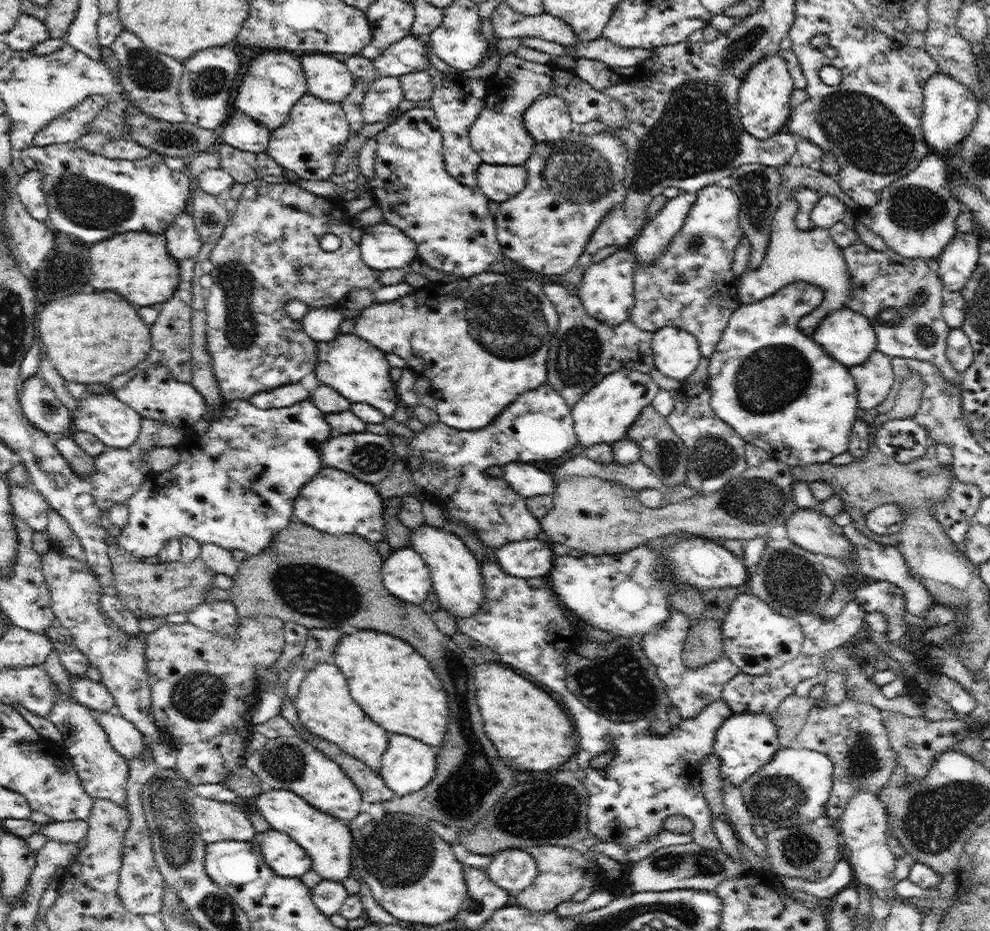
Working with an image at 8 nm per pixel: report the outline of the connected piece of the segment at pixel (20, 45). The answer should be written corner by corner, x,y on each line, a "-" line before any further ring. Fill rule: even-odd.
22,12
12,29
3,34
2,40
14,51
19,52
34,49
48,37
50,34
41,16
34,17

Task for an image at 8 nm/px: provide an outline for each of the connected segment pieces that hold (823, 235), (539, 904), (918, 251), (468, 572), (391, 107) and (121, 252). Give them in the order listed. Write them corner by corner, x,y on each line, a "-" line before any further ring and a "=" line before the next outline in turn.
782,197
778,209
772,217
772,230
770,242
766,249
764,261
752,272
744,272
739,278
737,294
743,305
759,302
764,298
773,296
778,289
794,281
806,281
822,289
823,299
820,307
806,314
799,321
799,328
803,334
811,337
824,318
847,307
851,298
850,271
846,264
843,248
839,247
828,229
812,227
810,230
800,230
795,223
795,214
799,207
792,198
=
536,846
528,850
534,858
538,867
538,874
534,882
524,890
513,896
514,902
529,908
531,912
549,912
555,910
559,904
571,900
579,890
584,888
594,888
596,890
612,890
618,897
624,892
626,886
630,886
630,878
610,879
606,871
588,856
581,854
583,849
570,848
568,846
=
933,152
924,157
916,169
911,170
902,178
890,182
887,187
884,186
876,206
862,208
858,213
860,221
872,232
881,236
888,247
909,259
939,258
944,247
952,241
952,237
957,233
956,217
960,215
963,207
950,192
952,188
949,180
949,162
940,160
938,156
941,155
=
426,523
412,530
410,534
412,547
426,562
429,568
433,589
439,600
439,605
453,616
470,616
480,607
484,607
484,584
480,570
480,561
468,549
462,539
458,538
448,528
436,528
=
396,76
378,77
366,90
362,101
364,125
385,120
405,100
401,80
=
135,231
136,234
116,234
90,248
92,276
88,278
96,290
116,290
134,306
152,306
166,302
174,295
180,282
180,268
176,258
168,254
164,233

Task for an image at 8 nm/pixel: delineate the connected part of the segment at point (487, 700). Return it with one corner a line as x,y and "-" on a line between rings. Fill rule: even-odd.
499,662
476,663
476,698
484,720
484,730
492,738
494,746
498,748
498,754
504,764
520,766
524,770
553,771
570,760
570,756
576,752
576,740
572,736
574,728
568,720
568,714
560,708
560,704
548,696
548,692
540,690
536,684
528,682
526,678
518,676
516,670
508,670
508,666
498,666

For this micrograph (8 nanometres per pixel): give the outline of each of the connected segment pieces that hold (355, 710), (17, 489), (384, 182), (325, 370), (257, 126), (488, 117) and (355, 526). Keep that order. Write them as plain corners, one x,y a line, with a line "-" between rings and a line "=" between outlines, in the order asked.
320,662
312,670
308,670
304,680
300,682
294,700
298,722
309,732
334,742
336,746
340,746
340,750
366,762
374,772
379,774
382,755
388,748
388,732
362,712
358,702
352,700
346,682
346,676
336,668
334,662
=
26,476
28,482
26,484
18,484
18,486
9,486
10,502
14,508
14,514
35,531
42,532
47,527
47,517
49,511
48,502
38,491
28,487
31,477
=
423,106
402,112
402,115
398,116
395,122
392,122
387,128
380,131
376,135
377,150
374,178
368,180
368,189
370,189
370,191
374,193
374,197
376,197
376,206
384,216
384,223
396,226
396,228
404,232
406,236
412,238
412,241
416,242
417,256
421,262
428,264
428,266
432,268
436,268
436,270
442,270
442,272
446,274
471,277
488,270
494,262
500,262
502,256
505,254
502,252
502,249
500,249
500,243
498,242
495,231
495,216
490,214
490,208
488,208
489,200
486,198
486,195
484,195
479,187
472,188
471,186
462,185
462,183
458,182
451,174
448,174
442,154
442,132
438,130
437,124
438,120
436,120
434,111
429,106
=
340,334
330,342
317,342
318,353
315,364
316,380
332,386
352,403
368,403
380,410
387,418
393,417
400,404
395,382
391,380
385,352
356,334
=
236,109
233,116
225,122
219,141
249,153
259,153
267,150
271,134
272,131
266,126
261,125
260,122
253,120
253,118
=
514,54
500,56
498,68
487,80
487,98
480,114
469,130
471,147
489,165
523,165
534,149
535,140
523,120
526,109
542,94
556,94
568,105
571,120
576,128
586,122
604,121
614,128
626,127
630,120
624,106
600,93
594,86
582,80
574,70
555,64
540,64
516,57
=
322,466
320,474
316,473
308,484
300,488
294,501
294,514
304,524
328,532
328,534
360,534
370,542
380,542
386,538
384,516
384,500
372,484
360,482
351,474
336,468

